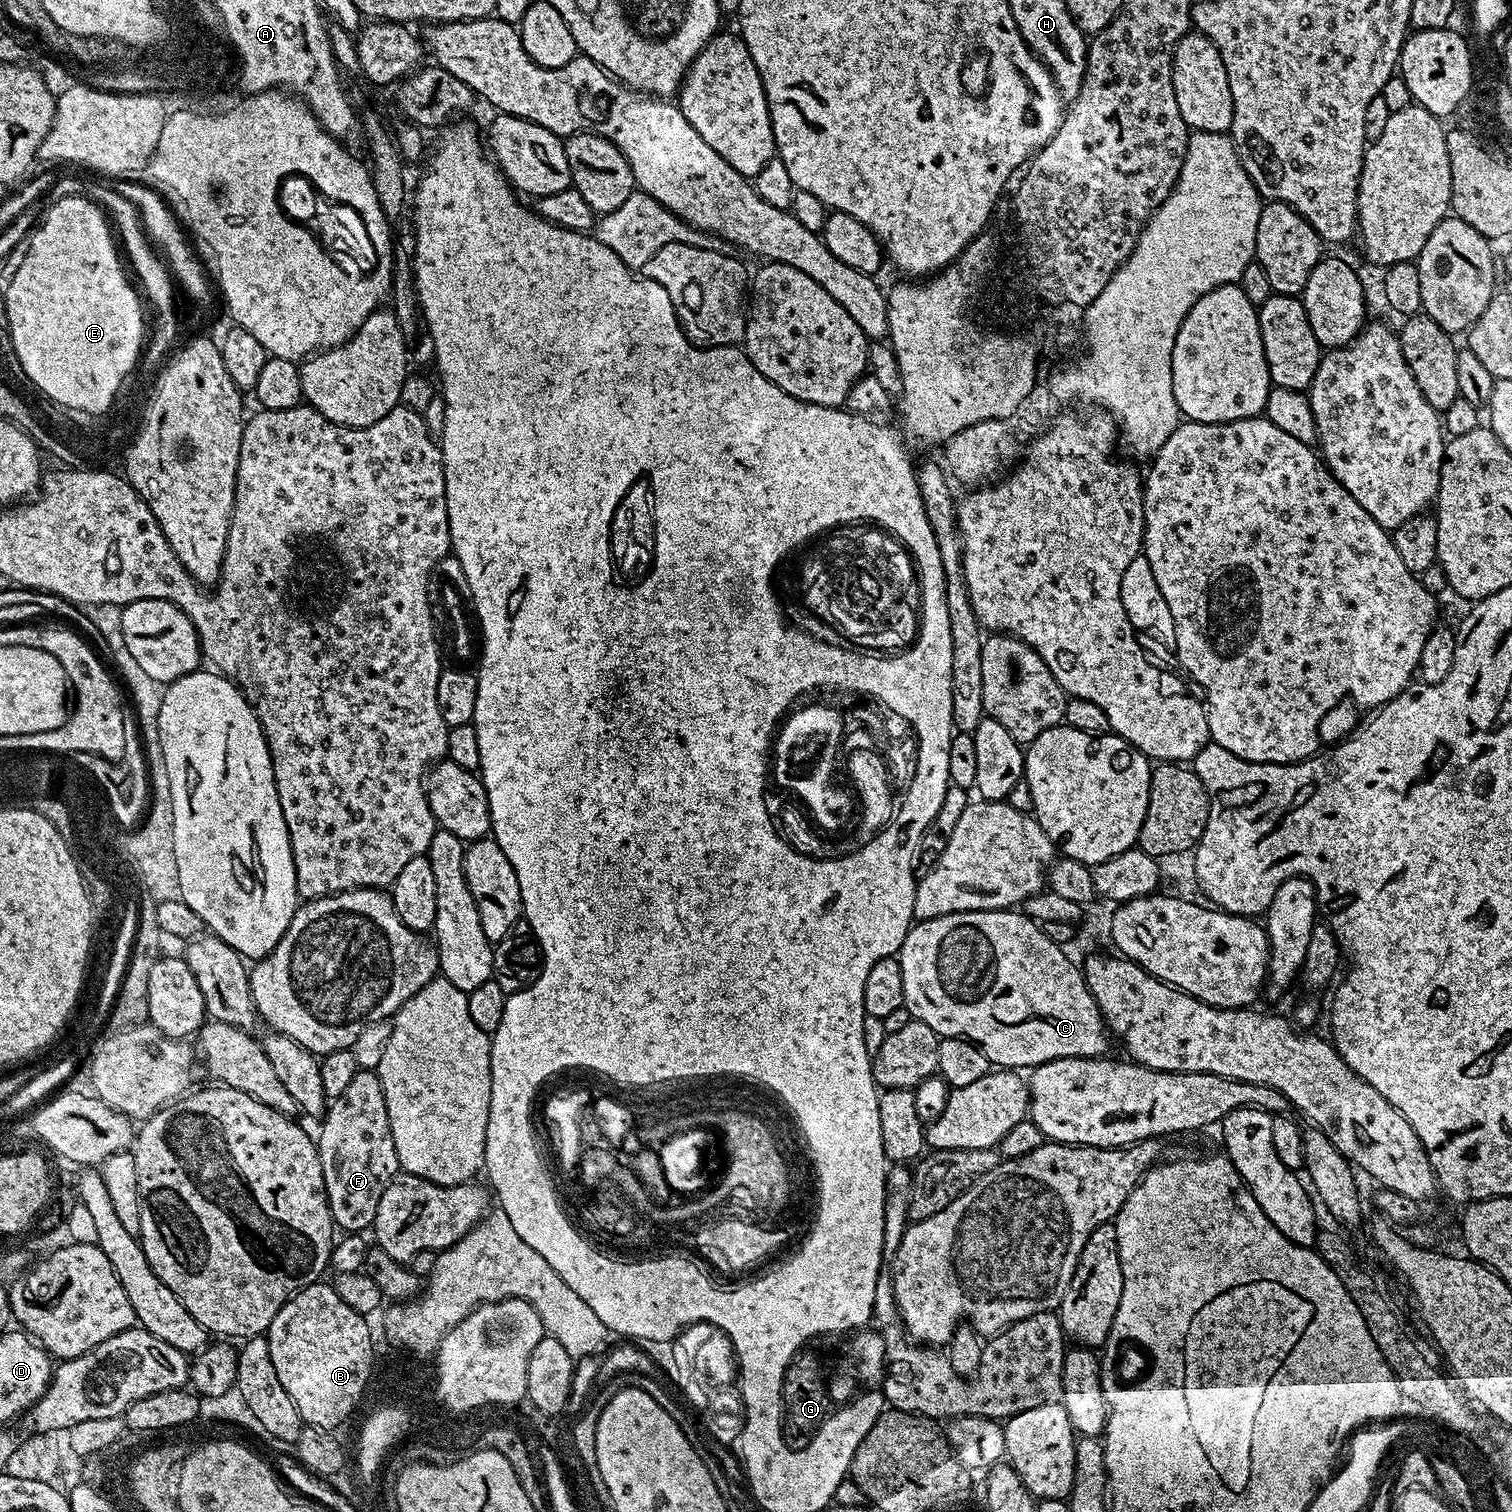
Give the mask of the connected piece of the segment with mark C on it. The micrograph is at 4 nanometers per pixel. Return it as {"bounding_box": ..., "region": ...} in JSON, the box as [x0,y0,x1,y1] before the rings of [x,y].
{"bounding_box":[898,910,1110,1070],"region":[[[1001,910],[998,912],[955,912],[954,914],[946,914],[942,918],[932,918],[930,920],[921,920],[913,923],[912,927],[909,928],[906,938],[902,942],[898,953],[898,959],[900,961],[900,969],[902,970],[902,990],[904,991],[904,1007],[910,1010],[913,1021],[930,1026],[930,1030],[934,1030],[939,1034],[940,1037],[945,1036],[960,1036],[964,1040],[969,1040],[972,1044],[982,1050],[982,1054],[986,1054],[989,1065],[999,1066],[1004,1070],[1031,1070],[1036,1067],[1037,1064],[1045,1064],[1051,1060],[1057,1060],[1058,1058],[1066,1058],[1067,1056],[1098,1056],[1103,1057],[1104,1052],[1108,1048],[1108,1036],[1110,1037],[1109,1029],[1106,1027],[1104,1022],[1104,1015],[1101,1014],[1100,1008],[1096,1004],[1095,998],[1090,994],[1090,990],[1086,986],[1084,981],[1083,971],[1079,967],[1076,968],[1072,965],[1072,960],[1067,956],[1065,949],[1061,945],[1050,942],[1050,938],[1046,938],[1043,927],[1037,921],[1031,920],[1029,916],[1024,915],[1023,911],[1020,910]]]}

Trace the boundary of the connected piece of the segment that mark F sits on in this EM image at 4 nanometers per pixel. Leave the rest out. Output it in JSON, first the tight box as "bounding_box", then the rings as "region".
{"bounding_box":[316,1070,401,1234],"region":[[[357,1070],[344,1093],[331,1097],[318,1125],[320,1136],[316,1140],[316,1149],[320,1152],[322,1178],[326,1182],[326,1198],[333,1225],[337,1229],[344,1228],[340,1230],[348,1234],[363,1233],[363,1228],[371,1229],[375,1225],[378,1202],[382,1202],[382,1194],[388,1183],[401,1171],[394,1134],[390,1130],[390,1114],[386,1110],[386,1094],[375,1071]]]}

